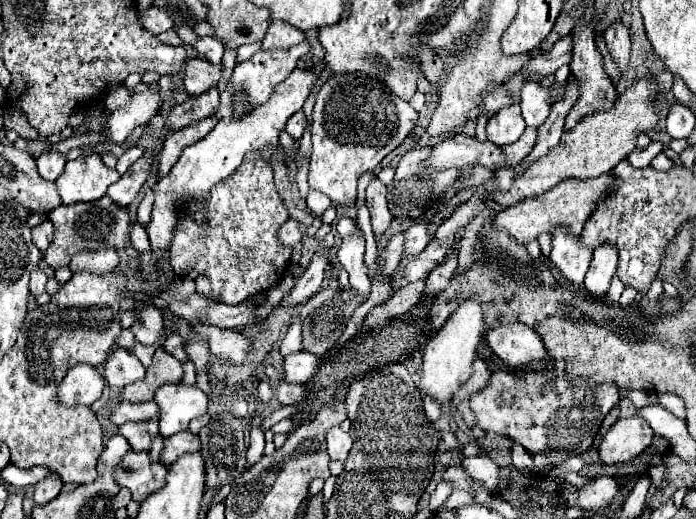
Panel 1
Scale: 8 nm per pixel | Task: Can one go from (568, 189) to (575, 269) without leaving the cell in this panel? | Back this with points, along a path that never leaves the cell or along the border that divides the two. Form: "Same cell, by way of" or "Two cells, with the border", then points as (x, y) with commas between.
Two cells, with the border (551, 233), (553, 233), (556, 229), (565, 229), (567, 232), (569, 232), (569, 234), (579, 237)

